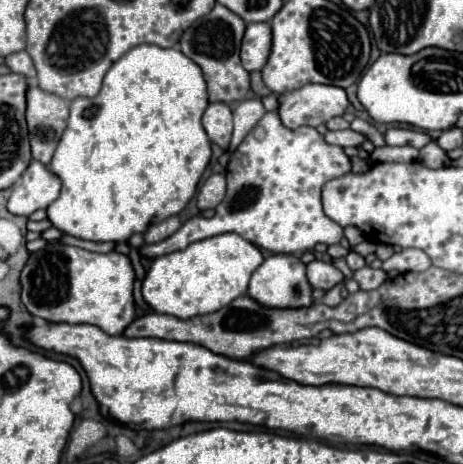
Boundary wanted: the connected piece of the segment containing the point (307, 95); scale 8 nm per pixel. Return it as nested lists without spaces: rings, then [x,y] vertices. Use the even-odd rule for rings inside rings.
[[[305,84],[297,90],[279,94],[277,114],[285,128],[319,126],[327,120],[341,116],[349,106],[343,88],[325,84]]]

